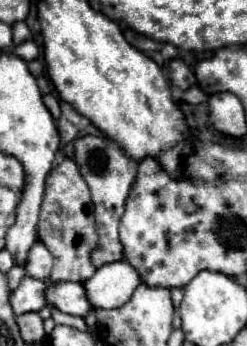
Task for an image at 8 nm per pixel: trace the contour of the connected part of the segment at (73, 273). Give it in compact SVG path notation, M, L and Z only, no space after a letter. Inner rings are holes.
M63 158L63 162L47 178L37 232L41 242L55 256L55 266L49 282L85 282L95 274L97 268L91 262L91 252L97 248L99 236L95 228L93 202L89 186L71 158Z

